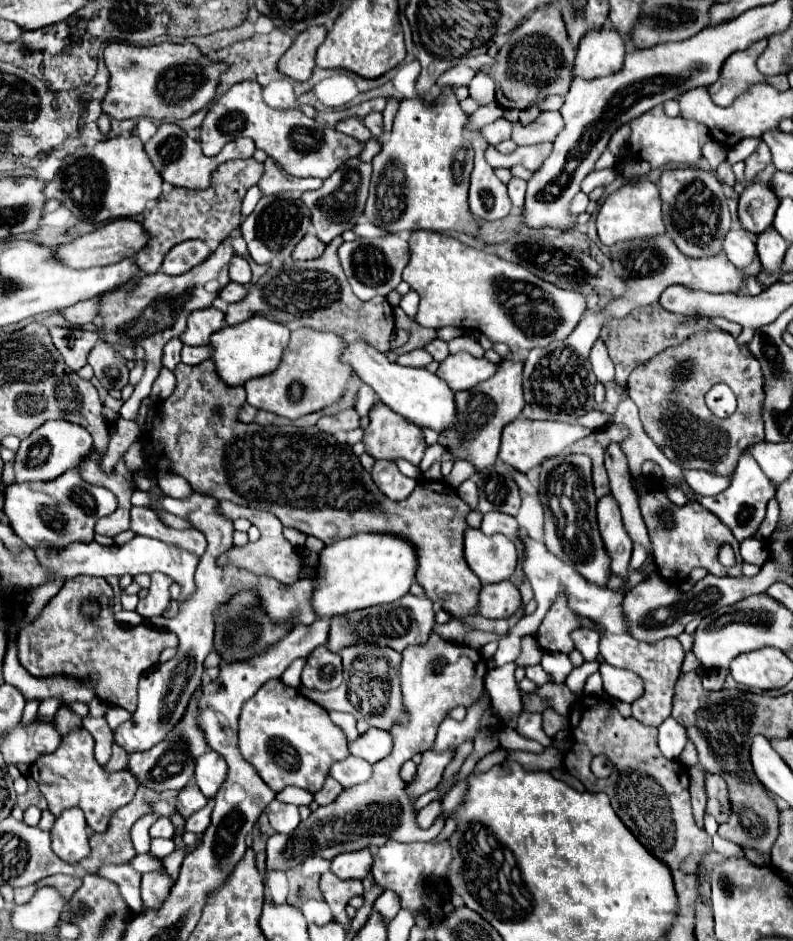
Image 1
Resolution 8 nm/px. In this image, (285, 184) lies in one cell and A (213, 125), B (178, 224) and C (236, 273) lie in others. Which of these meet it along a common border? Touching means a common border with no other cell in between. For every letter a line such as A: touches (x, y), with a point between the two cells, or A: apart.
A: touches (291, 174)
B: touches (260, 175)
C: apart

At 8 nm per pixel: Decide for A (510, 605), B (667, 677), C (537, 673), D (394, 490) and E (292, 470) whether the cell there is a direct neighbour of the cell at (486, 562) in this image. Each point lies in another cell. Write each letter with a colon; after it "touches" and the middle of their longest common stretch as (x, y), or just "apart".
A: touches (495, 582)
B: touches (497, 532)
C: apart
D: apart
E: touches (465, 558)

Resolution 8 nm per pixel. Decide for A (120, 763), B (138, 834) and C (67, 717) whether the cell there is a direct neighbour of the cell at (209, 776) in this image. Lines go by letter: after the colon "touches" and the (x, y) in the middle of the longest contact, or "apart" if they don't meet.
A: apart
B: apart
C: apart

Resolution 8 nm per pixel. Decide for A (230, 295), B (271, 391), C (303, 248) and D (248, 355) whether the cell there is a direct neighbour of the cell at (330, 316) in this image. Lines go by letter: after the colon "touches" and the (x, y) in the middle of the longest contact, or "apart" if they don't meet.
A: touches (242, 299)
B: touches (321, 330)
C: touches (310, 259)
D: touches (265, 319)

